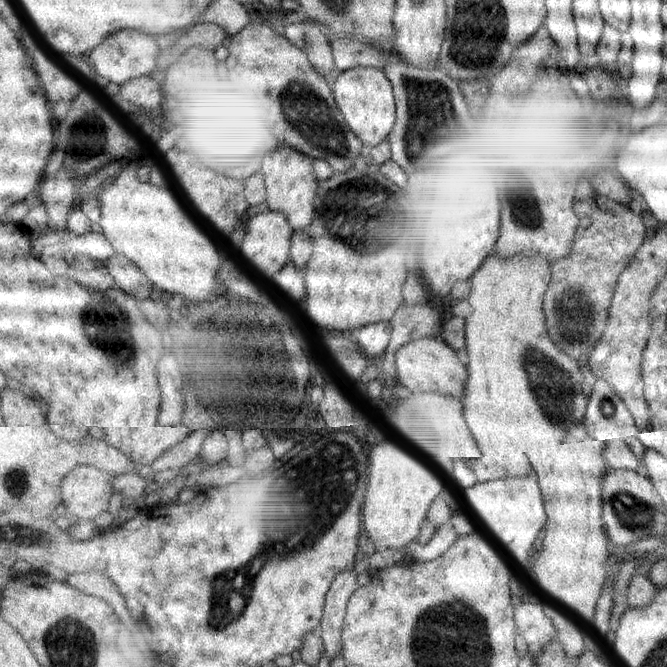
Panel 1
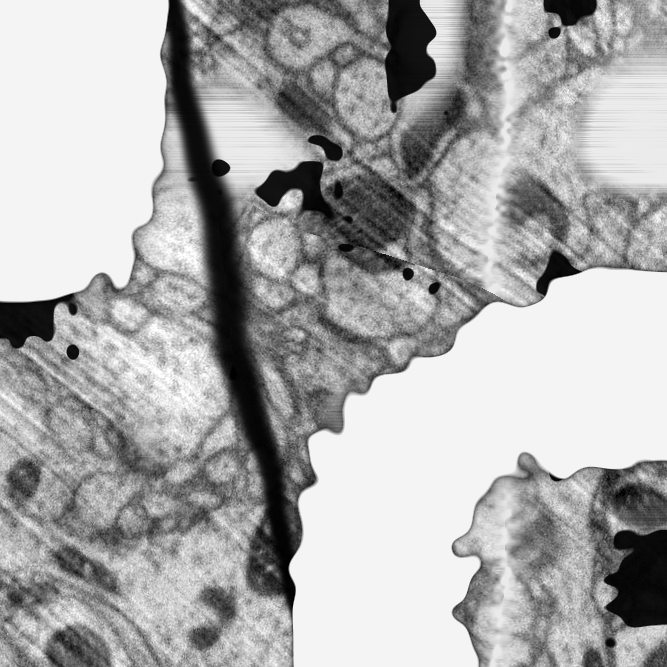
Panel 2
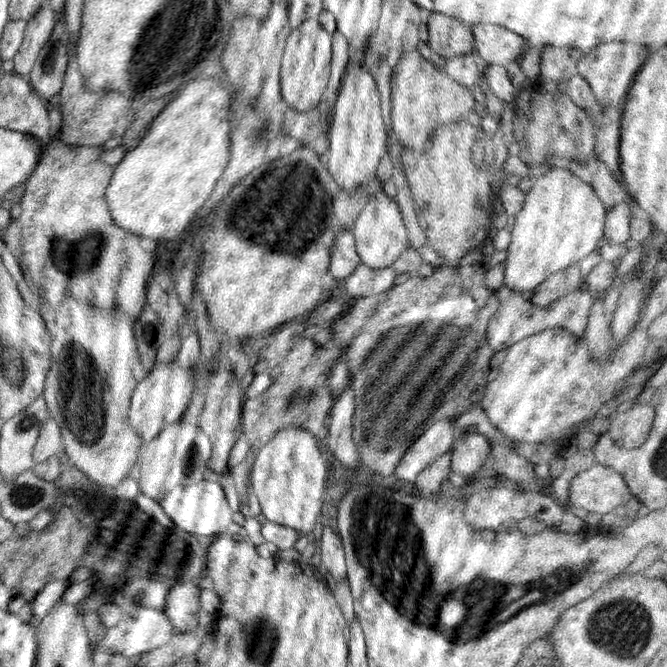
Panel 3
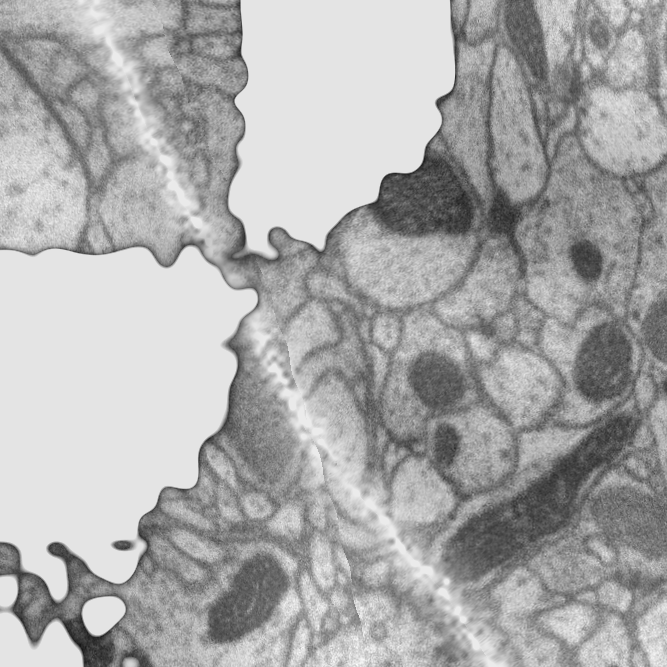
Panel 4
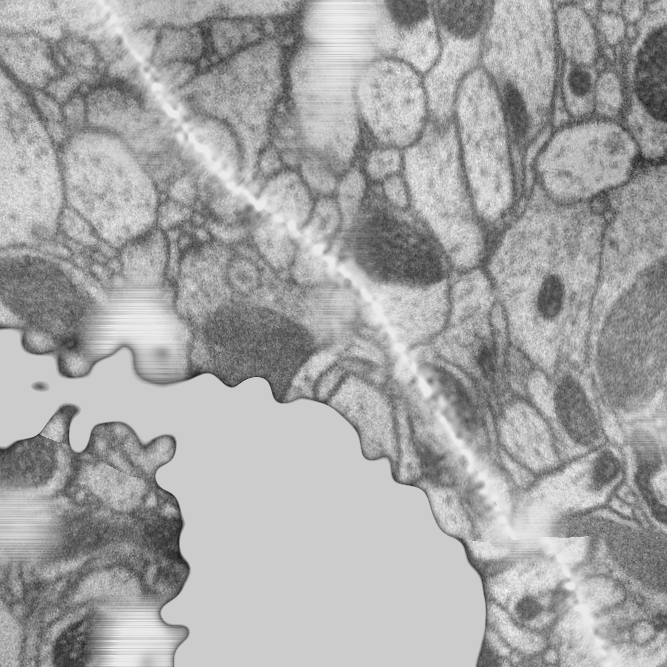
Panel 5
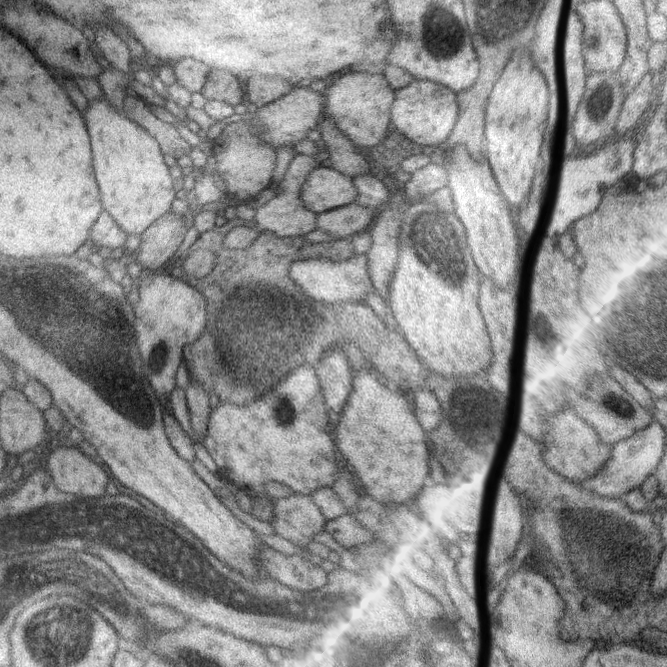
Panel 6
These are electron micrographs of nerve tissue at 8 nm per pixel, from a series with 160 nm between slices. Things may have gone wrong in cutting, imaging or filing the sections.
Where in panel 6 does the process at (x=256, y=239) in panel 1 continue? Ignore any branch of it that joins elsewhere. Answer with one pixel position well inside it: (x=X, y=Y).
(x=331, y=188)

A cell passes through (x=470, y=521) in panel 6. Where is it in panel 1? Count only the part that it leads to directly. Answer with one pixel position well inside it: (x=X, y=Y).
(x=510, y=514)

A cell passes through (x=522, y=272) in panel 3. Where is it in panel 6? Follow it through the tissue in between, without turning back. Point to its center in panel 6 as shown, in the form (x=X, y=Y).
(x=138, y=187)

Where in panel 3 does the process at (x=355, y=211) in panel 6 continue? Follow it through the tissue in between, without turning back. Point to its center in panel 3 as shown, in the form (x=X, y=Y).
(x=364, y=283)

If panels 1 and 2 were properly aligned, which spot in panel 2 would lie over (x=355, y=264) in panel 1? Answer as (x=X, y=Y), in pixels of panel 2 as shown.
(x=374, y=271)

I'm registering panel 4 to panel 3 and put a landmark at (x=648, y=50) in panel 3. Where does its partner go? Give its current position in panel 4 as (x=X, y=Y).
(x=6, y=49)

